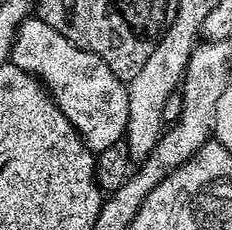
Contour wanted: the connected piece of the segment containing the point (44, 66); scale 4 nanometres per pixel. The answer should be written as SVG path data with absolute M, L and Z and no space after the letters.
M24 22L21 27L23 33L17 37L19 47L23 50L22 62L44 84L50 85L51 98L59 104L75 130L92 148L116 146L124 138L126 129L128 88L123 83L119 84L118 77L93 52L78 47L63 35L42 39L38 25L33 22Z

